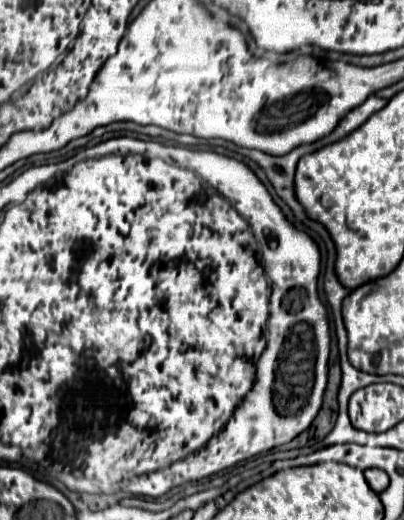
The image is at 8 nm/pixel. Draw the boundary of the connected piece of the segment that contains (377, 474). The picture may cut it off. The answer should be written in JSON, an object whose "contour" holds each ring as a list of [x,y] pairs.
{"contour":[[[366,469],[364,477],[376,493],[382,493],[388,487],[388,475],[382,469]]]}

